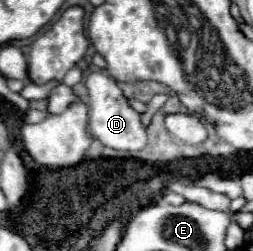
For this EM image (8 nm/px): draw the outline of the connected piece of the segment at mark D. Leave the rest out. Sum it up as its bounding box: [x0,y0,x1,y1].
[86,70,146,150]

